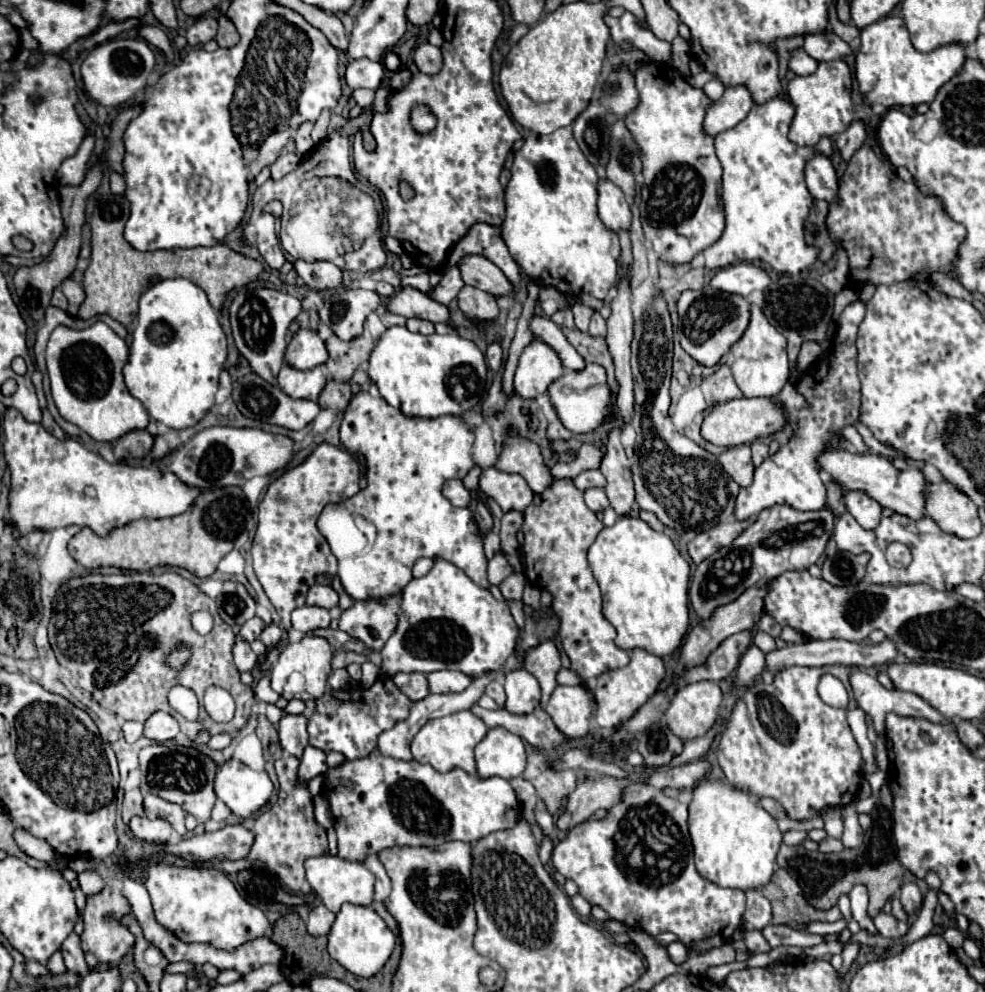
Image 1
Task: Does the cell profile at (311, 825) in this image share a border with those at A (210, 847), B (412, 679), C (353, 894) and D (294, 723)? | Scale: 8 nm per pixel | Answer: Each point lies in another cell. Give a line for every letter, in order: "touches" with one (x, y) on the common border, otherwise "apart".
A: touches (253, 841)
B: apart
C: touches (305, 868)
D: touches (292, 754)

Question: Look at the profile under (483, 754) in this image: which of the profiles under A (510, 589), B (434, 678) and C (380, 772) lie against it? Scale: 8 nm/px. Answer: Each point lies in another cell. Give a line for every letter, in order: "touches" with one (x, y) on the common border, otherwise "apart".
A: apart
B: apart
C: touches (492, 776)

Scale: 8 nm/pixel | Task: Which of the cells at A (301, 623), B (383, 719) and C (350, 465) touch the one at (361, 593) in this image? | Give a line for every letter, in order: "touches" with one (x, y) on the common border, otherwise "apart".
A: apart
B: apart
C: touches (324, 536)

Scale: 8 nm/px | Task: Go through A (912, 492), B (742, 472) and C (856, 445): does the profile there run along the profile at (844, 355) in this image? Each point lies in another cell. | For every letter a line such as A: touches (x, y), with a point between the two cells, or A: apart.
A: touches (820, 455)
B: touches (752, 479)
C: touches (846, 426)

